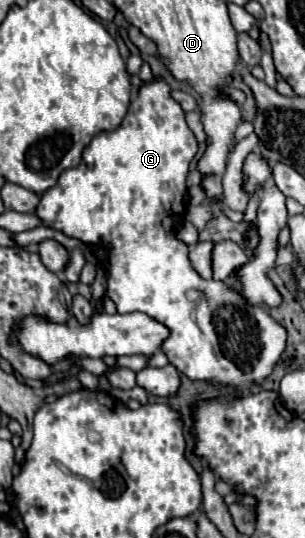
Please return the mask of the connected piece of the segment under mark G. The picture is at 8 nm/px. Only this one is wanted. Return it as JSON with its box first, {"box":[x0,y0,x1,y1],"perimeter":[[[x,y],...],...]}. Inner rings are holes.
{"box":[37,78,287,396],"perimeter":[[[155,78],[151,82],[143,82],[141,88],[139,88],[139,94],[135,96],[135,100],[131,100],[131,106],[129,106],[129,112],[125,114],[123,122],[119,124],[119,128],[115,130],[109,130],[109,132],[101,132],[97,134],[91,144],[85,148],[83,152],[83,162],[77,166],[77,168],[69,168],[65,170],[61,176],[59,176],[59,182],[57,186],[49,188],[41,200],[39,200],[39,206],[37,206],[37,216],[39,220],[43,222],[43,226],[47,228],[55,228],[59,232],[63,232],[65,236],[69,238],[77,238],[81,240],[83,244],[87,246],[99,246],[105,250],[105,258],[101,260],[101,266],[107,270],[107,298],[111,298],[117,306],[117,312],[119,314],[131,314],[131,312],[143,312],[147,316],[151,316],[153,320],[161,322],[167,330],[169,330],[169,336],[167,340],[161,344],[161,352],[165,352],[165,356],[169,358],[169,362],[181,372],[185,374],[189,380],[203,380],[207,384],[213,384],[213,386],[231,386],[235,390],[237,396],[243,396],[243,394],[249,394],[249,392],[255,392],[261,388],[261,384],[271,376],[275,364],[279,362],[281,354],[285,352],[285,344],[287,344],[287,330],[269,314],[269,310],[265,306],[255,306],[255,304],[249,304],[243,294],[233,288],[231,284],[227,282],[219,282],[219,280],[205,280],[201,278],[191,260],[189,260],[189,246],[179,240],[175,236],[177,228],[181,226],[183,222],[183,216],[185,216],[185,210],[187,210],[187,198],[185,198],[185,192],[187,192],[187,176],[189,176],[189,164],[191,160],[195,158],[199,150],[199,142],[195,138],[195,134],[191,132],[191,128],[187,126],[185,122],[185,112],[183,108],[177,104],[177,100],[171,96],[171,86],[163,80],[163,78]]]}

